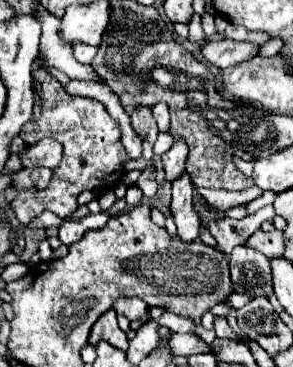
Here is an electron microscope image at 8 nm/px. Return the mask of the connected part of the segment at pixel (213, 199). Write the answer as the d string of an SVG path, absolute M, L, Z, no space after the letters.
M256 185L243 191L198 188L198 192L210 205L222 210L227 210L244 203L249 203L263 194L263 190Z

